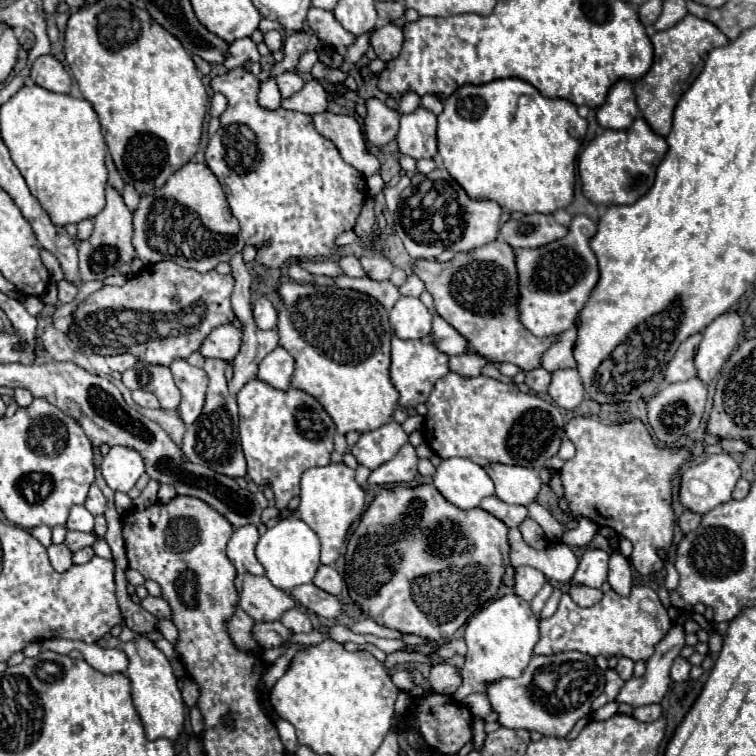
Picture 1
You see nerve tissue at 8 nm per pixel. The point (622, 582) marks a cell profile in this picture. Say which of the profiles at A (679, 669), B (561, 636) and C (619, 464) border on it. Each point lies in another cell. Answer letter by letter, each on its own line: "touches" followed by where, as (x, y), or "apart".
A: apart
B: touches (620, 593)
C: touches (630, 565)

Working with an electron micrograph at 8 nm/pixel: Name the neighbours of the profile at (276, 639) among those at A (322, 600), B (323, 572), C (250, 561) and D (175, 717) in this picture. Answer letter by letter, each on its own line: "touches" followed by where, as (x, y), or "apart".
A: apart
B: apart
C: apart
D: apart

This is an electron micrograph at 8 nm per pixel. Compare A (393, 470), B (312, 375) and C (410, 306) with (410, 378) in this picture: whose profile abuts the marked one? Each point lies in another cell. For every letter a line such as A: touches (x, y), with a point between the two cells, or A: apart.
A: apart
B: touches (390, 375)
C: touches (405, 339)

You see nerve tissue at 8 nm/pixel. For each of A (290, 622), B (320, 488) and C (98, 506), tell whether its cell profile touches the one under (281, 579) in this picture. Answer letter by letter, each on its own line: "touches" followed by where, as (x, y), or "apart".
A: apart
B: touches (315, 533)
C: apart

